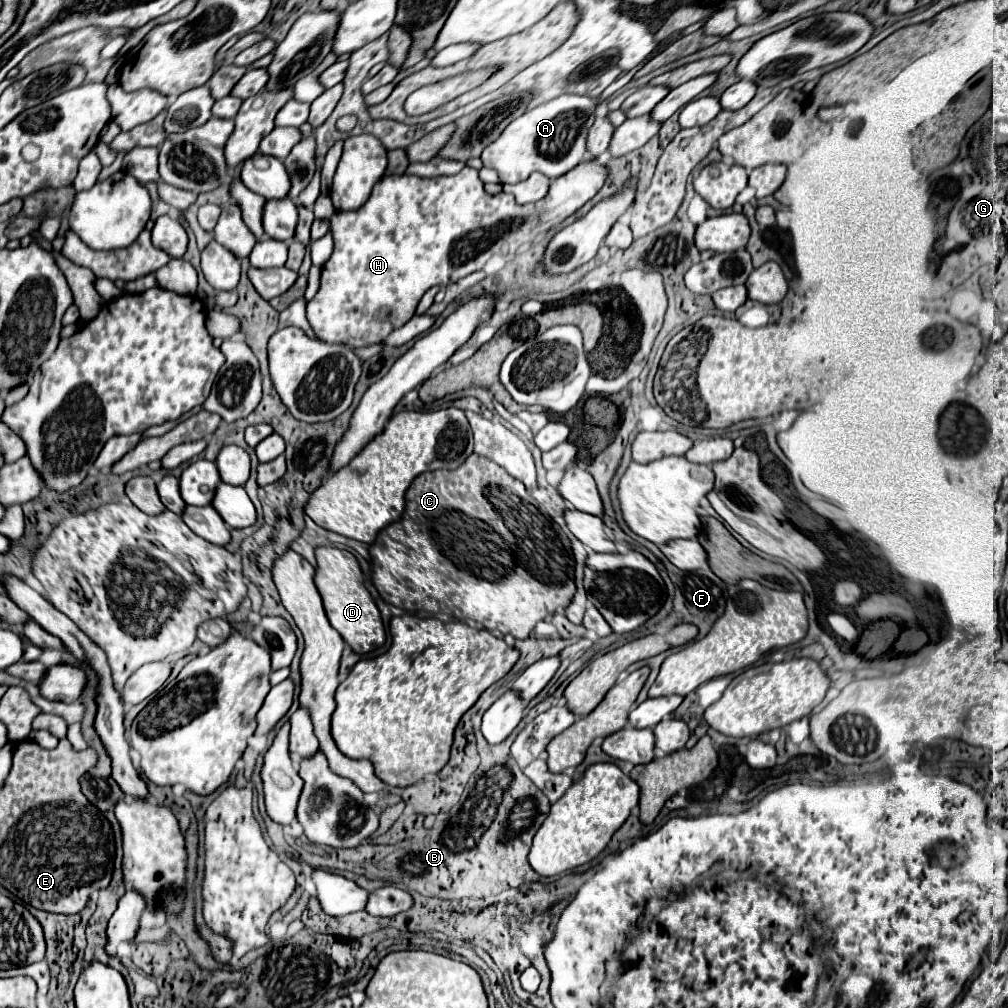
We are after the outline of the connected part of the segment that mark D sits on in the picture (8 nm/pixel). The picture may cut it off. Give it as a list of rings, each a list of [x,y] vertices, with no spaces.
[[[321,546],[315,550],[317,554],[317,572],[315,584],[323,598],[323,606],[331,626],[341,634],[341,638],[357,652],[367,654],[385,644],[385,628],[381,622],[379,608],[375,606],[369,590],[365,588],[365,578],[357,558],[343,548]]]

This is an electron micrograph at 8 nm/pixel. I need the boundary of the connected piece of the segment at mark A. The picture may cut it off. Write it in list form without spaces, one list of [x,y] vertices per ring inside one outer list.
[[[563,94],[533,110],[527,110],[513,124],[509,124],[493,144],[483,150],[483,164],[497,170],[503,184],[521,182],[529,178],[531,172],[541,172],[551,180],[563,176],[585,158],[587,132],[595,122],[597,104],[599,98]]]

